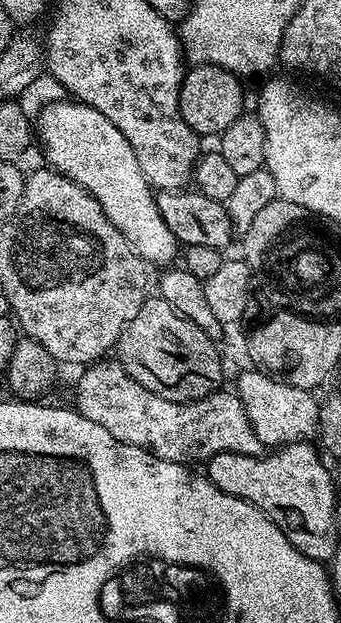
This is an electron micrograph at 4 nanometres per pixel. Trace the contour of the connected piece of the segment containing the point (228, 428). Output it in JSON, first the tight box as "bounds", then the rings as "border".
{"bounds":[73,358,264,466],"border":[[[103,358],[83,367],[81,372],[82,377],[74,388],[73,407],[84,418],[104,426],[120,442],[140,446],[140,450],[156,458],[187,466],[197,465],[197,460],[210,460],[221,452],[263,455],[264,445],[256,430],[252,430],[252,422],[248,422],[248,414],[233,391],[219,390],[191,404],[181,404],[144,390],[114,358]]]}

